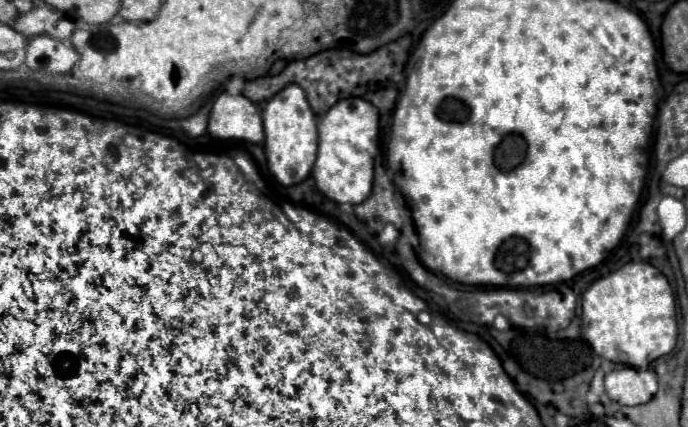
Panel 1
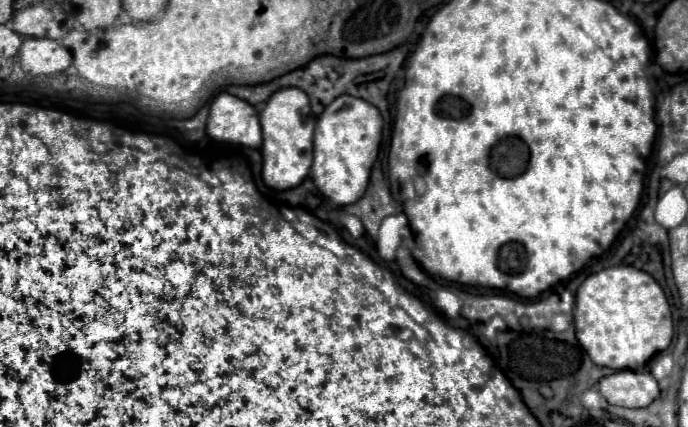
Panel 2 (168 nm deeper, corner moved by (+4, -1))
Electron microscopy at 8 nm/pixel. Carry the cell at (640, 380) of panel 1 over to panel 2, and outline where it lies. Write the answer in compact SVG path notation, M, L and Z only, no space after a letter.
M630 369L602 377L598 391L610 405L618 407L648 407L660 395L658 383L650 373L636 373Z

